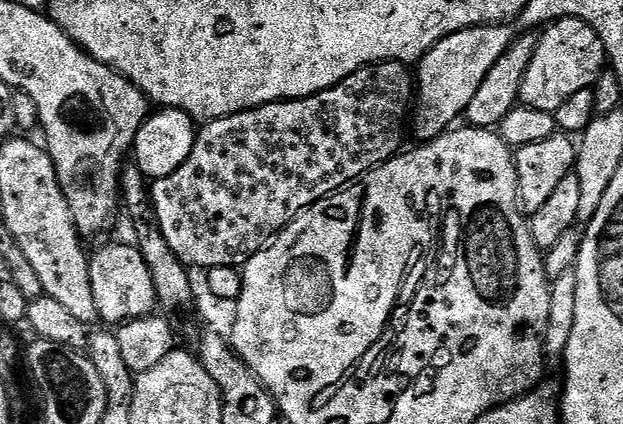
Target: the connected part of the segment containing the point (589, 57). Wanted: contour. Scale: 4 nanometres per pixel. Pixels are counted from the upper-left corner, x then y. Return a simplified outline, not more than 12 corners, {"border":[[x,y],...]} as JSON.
{"border":[[567,16],[539,33],[519,103],[555,114],[595,88],[604,44]]}

